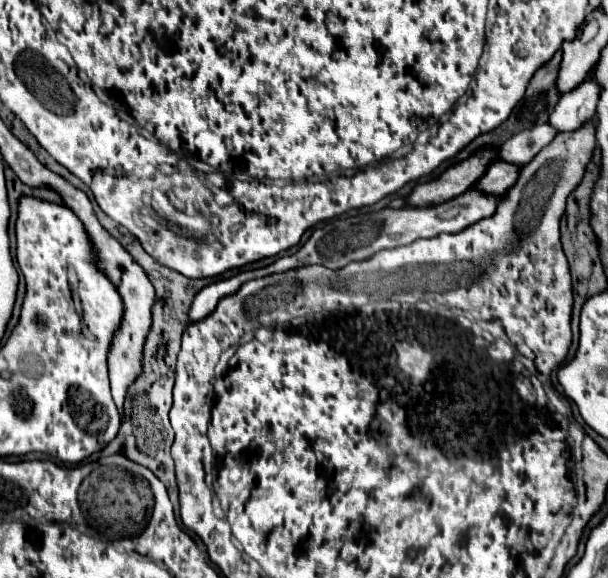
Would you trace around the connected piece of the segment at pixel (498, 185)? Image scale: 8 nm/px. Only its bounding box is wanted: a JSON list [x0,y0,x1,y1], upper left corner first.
[478,161,520,195]

